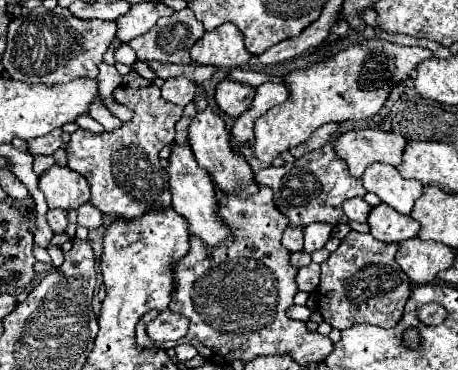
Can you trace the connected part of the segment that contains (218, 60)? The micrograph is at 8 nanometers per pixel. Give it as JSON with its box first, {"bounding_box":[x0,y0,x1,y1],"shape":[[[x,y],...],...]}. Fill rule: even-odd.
{"bounding_box":[191,23,251,67],"shape":[[[229,23],[207,31],[191,49],[191,59],[199,65],[239,67],[247,63],[249,57],[251,53],[247,53],[239,29]]]}

